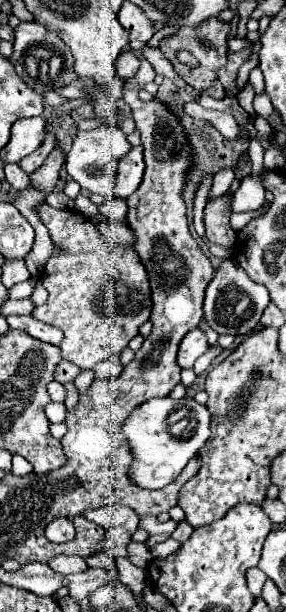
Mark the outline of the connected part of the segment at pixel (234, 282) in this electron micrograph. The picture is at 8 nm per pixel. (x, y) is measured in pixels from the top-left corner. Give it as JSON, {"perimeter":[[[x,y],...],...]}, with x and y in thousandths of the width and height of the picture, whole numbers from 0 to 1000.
{"perimeter":[[[797,422],[755,438],[755,448],[741,461],[720,471],[720,487],[713,487],[713,523],[741,539],[762,546],[790,549],[853,549],[895,539],[909,516],[923,503],[944,497],[937,474],[916,464],[895,464],[867,454],[867,448],[818,428],[818,422]]]}

